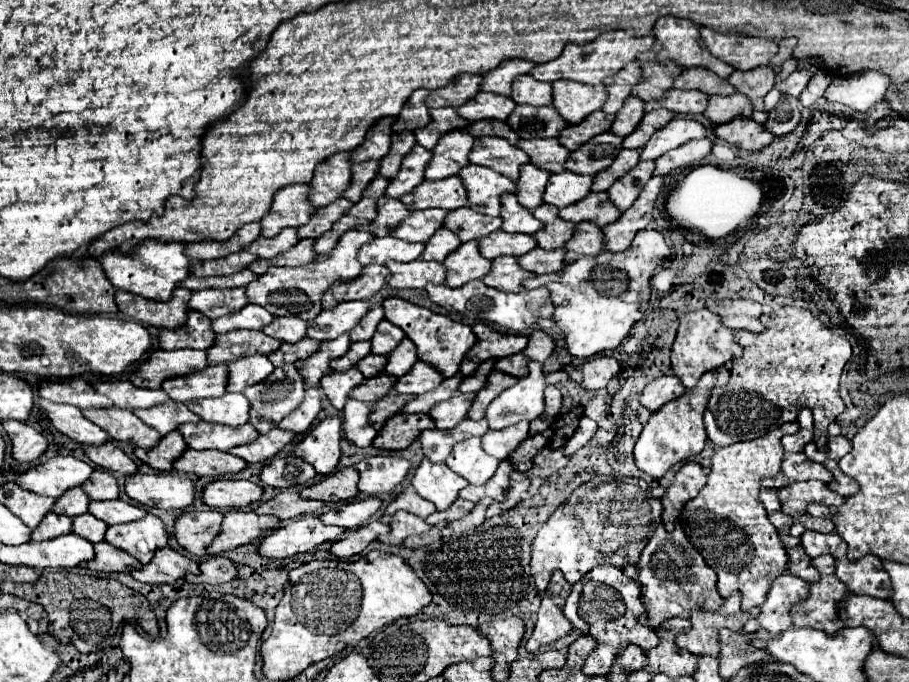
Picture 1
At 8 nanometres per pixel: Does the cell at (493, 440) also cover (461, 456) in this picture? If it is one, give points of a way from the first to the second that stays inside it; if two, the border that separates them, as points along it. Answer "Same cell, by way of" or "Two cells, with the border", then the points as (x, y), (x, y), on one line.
Two cells, with the border (481, 438), (482, 449), (484, 449), (484, 451), (486, 451), (488, 455), (492, 455), (492, 457), (495, 457), (499, 461)

